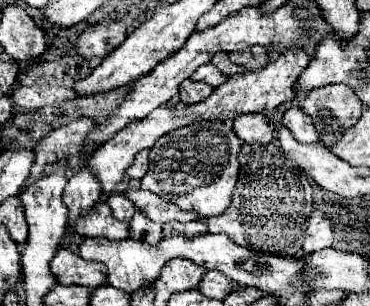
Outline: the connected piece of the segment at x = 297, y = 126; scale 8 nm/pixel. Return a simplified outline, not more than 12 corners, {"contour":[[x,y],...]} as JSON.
{"contour":[[297,106],[283,116],[283,126],[297,142],[315,144],[319,134]]}

